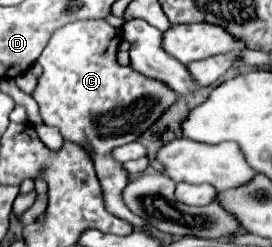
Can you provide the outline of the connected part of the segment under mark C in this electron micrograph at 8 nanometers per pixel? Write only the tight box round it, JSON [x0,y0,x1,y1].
[31,19,177,229]

